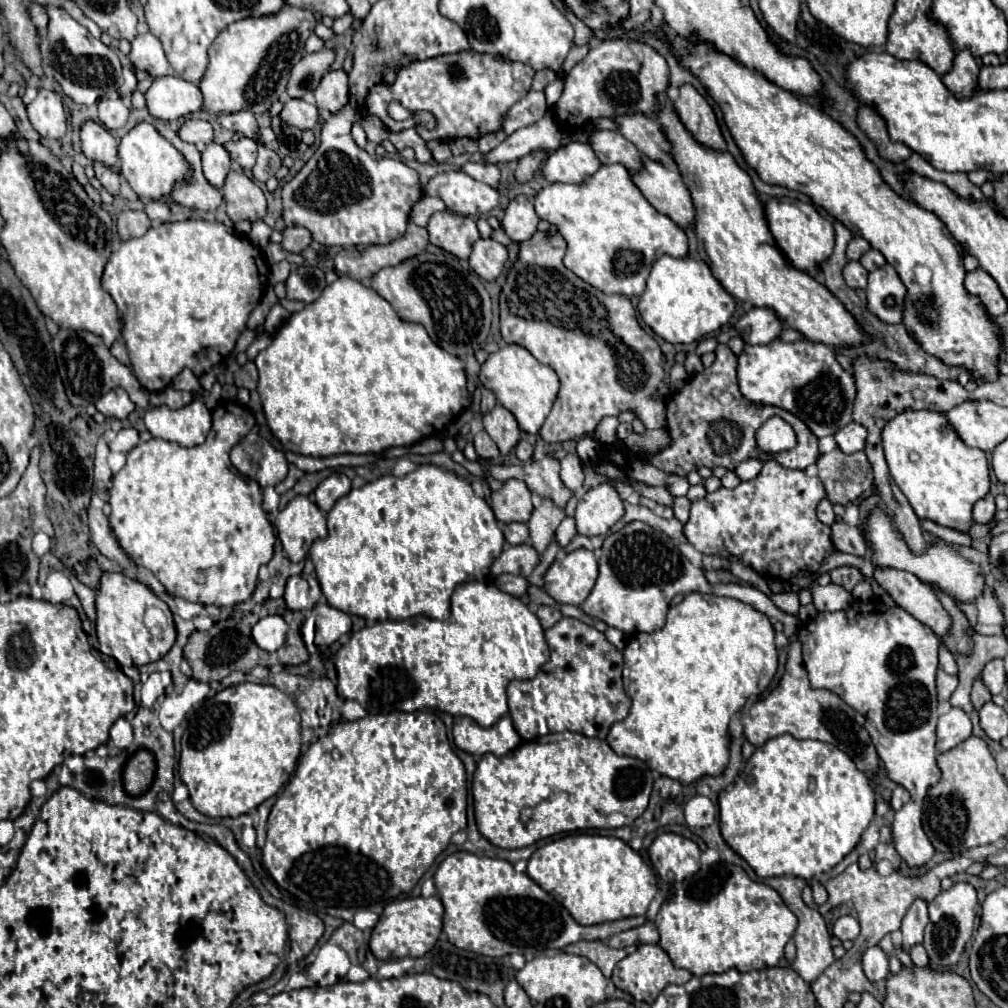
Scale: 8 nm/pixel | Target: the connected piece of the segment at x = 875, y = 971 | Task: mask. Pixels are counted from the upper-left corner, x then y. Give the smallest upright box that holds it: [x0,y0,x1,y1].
[862,946,890,982]

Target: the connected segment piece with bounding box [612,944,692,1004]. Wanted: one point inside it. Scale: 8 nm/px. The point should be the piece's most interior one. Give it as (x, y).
(643, 974)

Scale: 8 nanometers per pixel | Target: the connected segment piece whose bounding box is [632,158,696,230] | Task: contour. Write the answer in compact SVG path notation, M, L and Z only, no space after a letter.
M644 158L644 168L632 174L634 184L646 200L662 214L666 214L678 228L694 228L696 210L690 190L684 186L678 170L670 170L660 162Z

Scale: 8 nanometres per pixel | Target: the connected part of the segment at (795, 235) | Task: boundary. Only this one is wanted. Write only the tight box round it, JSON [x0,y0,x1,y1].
[764,198,834,270]

